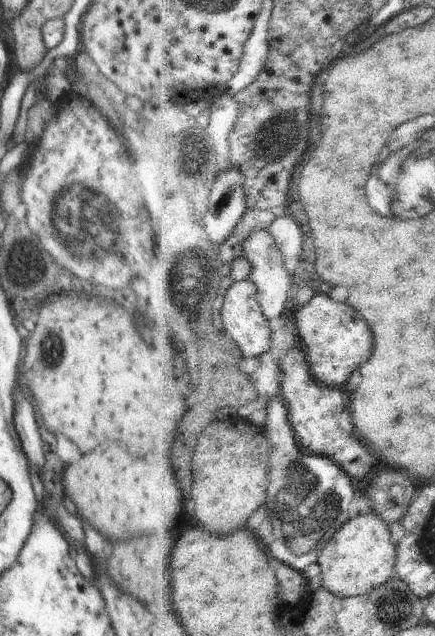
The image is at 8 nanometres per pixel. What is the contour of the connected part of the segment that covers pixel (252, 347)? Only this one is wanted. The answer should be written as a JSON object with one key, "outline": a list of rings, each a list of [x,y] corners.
{"outline":[[[251,279],[234,282],[225,293],[225,303],[221,310],[223,324],[226,332],[229,332],[242,351],[243,356],[255,358],[265,354],[273,346],[273,332],[275,325],[269,320],[267,314],[263,314],[261,308],[260,290]]]}

